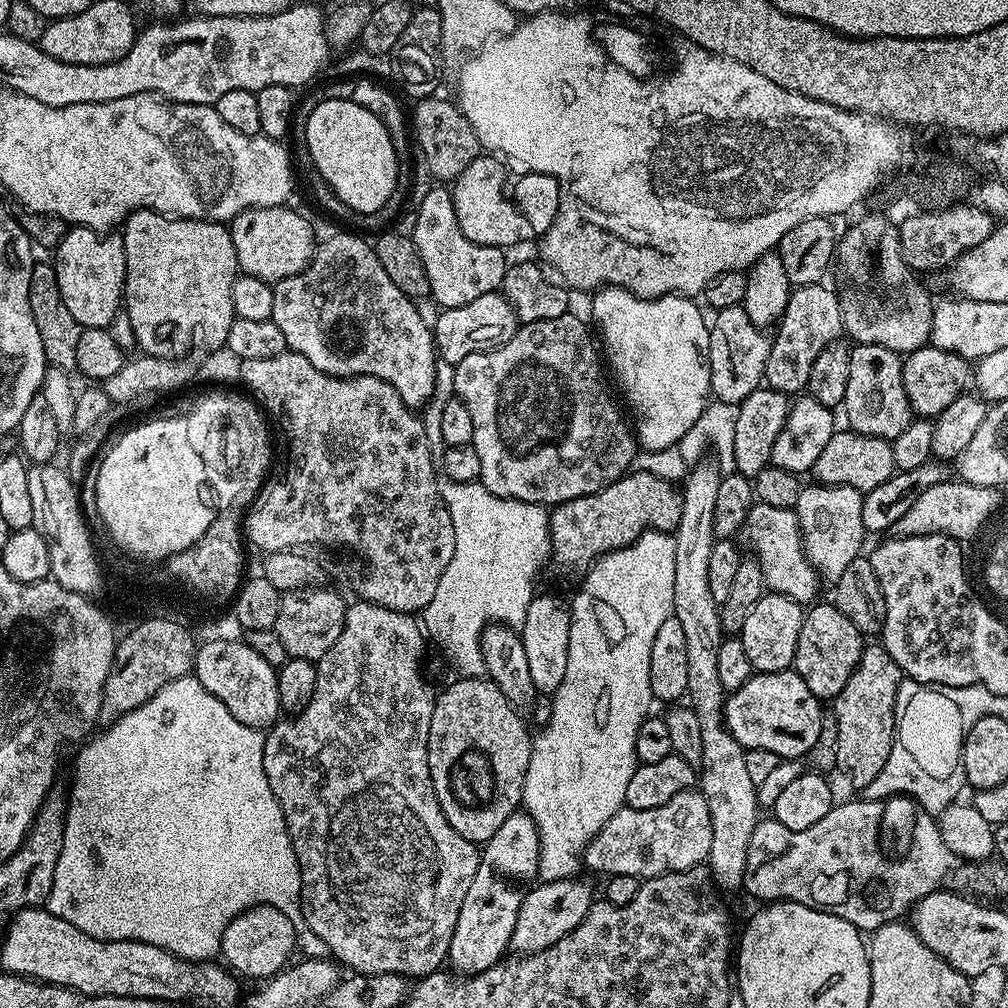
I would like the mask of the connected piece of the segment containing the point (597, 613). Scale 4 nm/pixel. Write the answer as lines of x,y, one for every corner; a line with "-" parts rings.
651,530
642,533
638,539
629,544
626,548
619,548
613,552
608,552
605,556
599,557
596,563
583,573
580,589
576,592
576,597
570,600
570,642
568,651
564,657
562,665
562,675
558,690
551,693
552,713
550,722
545,728
539,729
535,733
532,742
532,753
530,754
530,766
526,770
524,779
524,799
522,801
523,811
528,813
528,817
536,824
536,829
540,835
540,867
538,876
541,881
546,880
571,880
577,875
576,871
581,871
582,857
586,846
614,818
614,814
619,808
625,807
626,785
630,782
630,777
634,775
634,770
638,763
636,759
636,743
638,742
638,726
648,719
650,709
654,704
654,697
650,690
650,646
654,646
654,634
658,634
658,626
666,622
666,618
673,616
672,607
674,606
674,550
672,549
674,540
669,533
653,532

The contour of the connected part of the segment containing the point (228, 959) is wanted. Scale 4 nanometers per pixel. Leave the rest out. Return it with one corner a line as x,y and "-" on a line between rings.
259,904
235,916
226,926
220,943
223,963
233,973
241,977
253,976
254,979
260,980
259,982
267,981
276,973
284,971
293,959
292,952
296,951
294,922
290,922
290,918
282,914
282,910
269,904

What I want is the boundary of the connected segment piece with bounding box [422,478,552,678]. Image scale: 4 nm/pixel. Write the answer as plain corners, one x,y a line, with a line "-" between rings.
447,478
440,480
440,497
444,499
446,510
450,514
450,522
454,522
454,558
450,558
450,566
446,566
446,570
442,570
442,578
438,578
438,590
434,590
434,598
430,598
430,602
424,607
422,613
422,624
426,629
427,635
448,655
448,660
457,668
459,675
464,678
480,678
485,675
484,659
482,658
482,650
480,649
480,635
484,632
489,624
495,622
497,624
506,624
510,628
521,629
526,622
526,610
530,606
533,596
537,595
536,579
540,576
540,571
544,568
544,563
549,563
552,555
552,535
548,529
549,509
542,504
531,504
530,502
522,502
521,500
511,500
510,498
502,498
494,495
490,490
486,490
486,486
477,481
470,482
454,482

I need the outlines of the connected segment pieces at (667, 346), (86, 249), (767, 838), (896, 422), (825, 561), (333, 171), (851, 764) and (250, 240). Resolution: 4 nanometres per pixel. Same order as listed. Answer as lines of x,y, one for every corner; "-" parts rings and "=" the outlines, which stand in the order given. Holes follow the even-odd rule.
605,286
599,289
591,299
592,298
592,316
596,319
597,326
600,327
600,336
598,332
598,340
602,345
603,355
606,357
607,367
610,369
610,372
610,367
612,367
612,372
616,375
617,382
620,383
620,392
624,395
625,400
623,400
623,403
626,405
626,408
626,403
628,403
629,409
627,408
627,411
630,413
630,416
630,411
632,411
633,417
631,416
631,419
634,421
634,435
638,441
639,447
643,449
643,451
645,448
648,452
664,452
667,448
670,448
670,450
675,449
680,439
683,438
683,435
694,426
699,416
702,415
705,408
707,408
710,403
710,393
712,390
710,386
710,366
708,365
708,347
710,346
708,329
710,324
706,316
704,320
703,314
700,313
701,305
699,303
696,305
695,303
697,301
695,299
679,294
658,296
655,300
644,300
641,296
636,296
634,293
628,292
619,286
=
79,226
69,227
68,233
54,250
54,267
58,290
62,294
62,302
66,302
66,310
74,314
81,329
108,328
112,319
122,310
124,298
124,279
126,278
126,254
124,253
124,237
120,234
101,234
92,228
=
861,798
861,800
852,800
849,804
837,803
830,810
830,814
814,822
810,830
786,830
786,826
782,826
782,822
778,822
775,818
761,819
750,838
748,861
744,867
743,891
757,896
760,902
789,900
798,902
802,906
819,908
822,912
829,912
850,922
864,934
875,932
883,924
899,921
903,917
900,916
903,912
904,915
911,913
918,901
926,898
931,892
937,891
934,887
936,876
930,876
928,872
930,868
926,868
930,866
930,862
918,856
918,832
920,836
924,834
920,842
928,846
928,850
932,850
930,844
936,844
936,840
932,840
934,832
930,832
930,824
928,824
928,819
933,813
925,810
914,800
905,799
903,804
904,808
895,816
895,823
898,825
898,838
908,836
908,844
906,848
898,848
896,856
887,856
883,846
880,845
880,835
884,832
884,824
892,820
891,814
884,812
886,804
883,800
-
908,818
912,818
910,826
906,822
=
856,344
848,353
850,378
846,378
846,398
842,413
848,419
847,427
858,434
882,438
889,442
898,438
914,419
904,385
904,362
901,353
886,350
886,346
=
812,482
812,485
801,487
795,514
800,519
800,535
804,538
804,553
808,561
816,568
825,581
835,582
861,555
866,539
862,526
862,502
864,493
850,486
834,486
=
347,99
324,100
315,106
306,122
306,144
309,146
310,158
313,159
315,175
328,184
330,190
354,212
370,214
382,210
390,196
396,190
396,156
394,145
387,133
386,126
370,110
362,110
354,102
=
869,643
862,650
862,654
858,658
858,666
854,666
846,686
842,686
842,690
834,698
834,711
838,726
838,762
836,766
841,773
844,771
845,778
860,790
867,789
868,784
874,782
874,778
878,778
878,774
882,774
882,766
886,766
886,758
890,758
892,744
896,740
898,715
896,699
901,679
902,673
898,662
894,662
894,658
890,658
888,651
879,643
=
288,207
251,208
230,221
236,267
243,275
269,282
285,280
298,275
312,260
318,235
302,213

